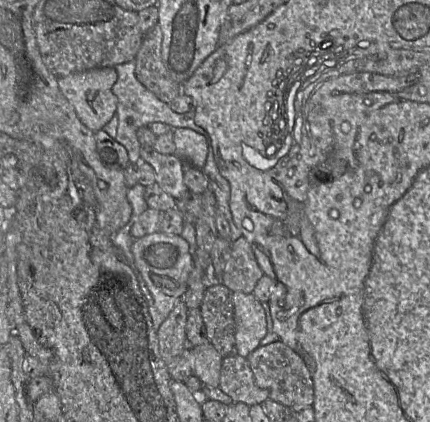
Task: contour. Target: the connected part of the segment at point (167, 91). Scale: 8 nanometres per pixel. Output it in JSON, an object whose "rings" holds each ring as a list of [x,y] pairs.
{"rings":[[[159,24],[145,33],[135,58],[135,75],[159,100],[170,104],[182,92],[182,84],[173,80],[164,66],[162,40],[163,33]]]}

